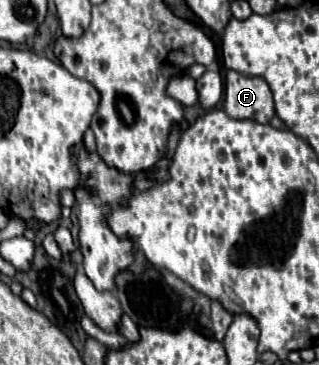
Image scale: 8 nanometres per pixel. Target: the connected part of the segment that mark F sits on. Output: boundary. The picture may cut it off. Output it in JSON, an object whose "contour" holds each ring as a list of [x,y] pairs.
{"contour":[[[237,71],[225,73],[225,113],[233,119],[253,119],[269,123],[275,115],[273,95],[265,79],[247,77]]]}

